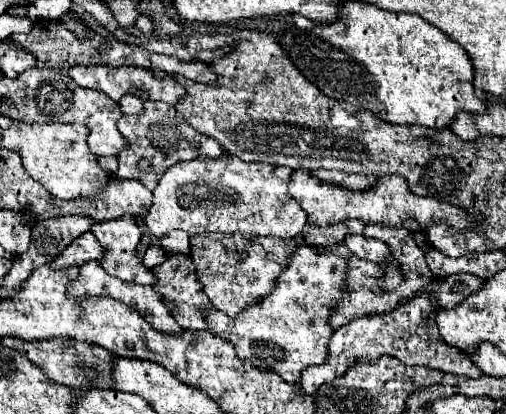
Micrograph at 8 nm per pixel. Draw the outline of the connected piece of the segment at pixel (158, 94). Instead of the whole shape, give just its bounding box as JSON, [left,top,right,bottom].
[69,64,185,106]

